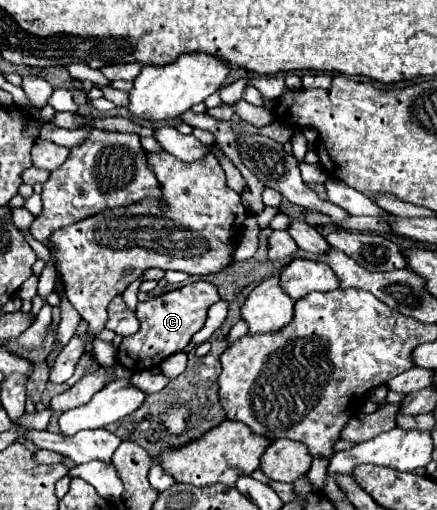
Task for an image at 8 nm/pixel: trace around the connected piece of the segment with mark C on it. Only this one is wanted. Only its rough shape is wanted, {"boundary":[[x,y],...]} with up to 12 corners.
{"boundary":[[194,282],[138,302],[140,330],[116,354],[154,370],[204,326],[220,296]]}

